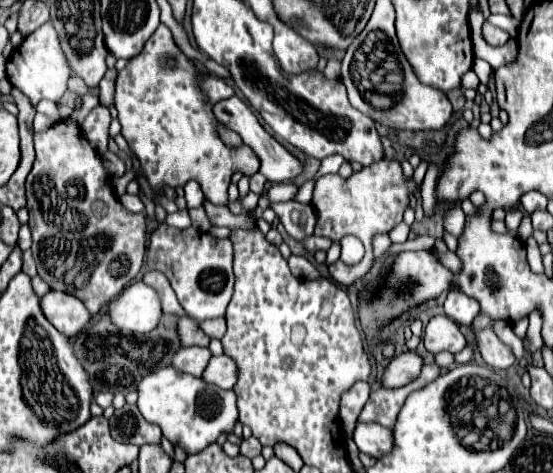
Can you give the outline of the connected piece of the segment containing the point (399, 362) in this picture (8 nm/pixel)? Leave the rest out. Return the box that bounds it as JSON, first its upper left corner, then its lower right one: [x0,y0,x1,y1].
[383,351,423,387]

